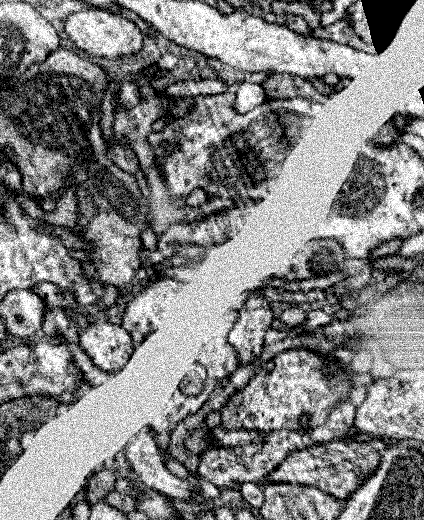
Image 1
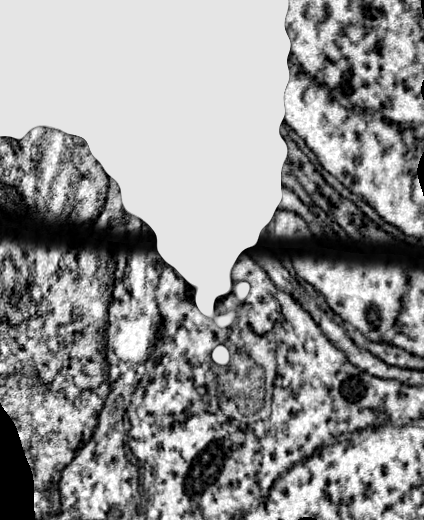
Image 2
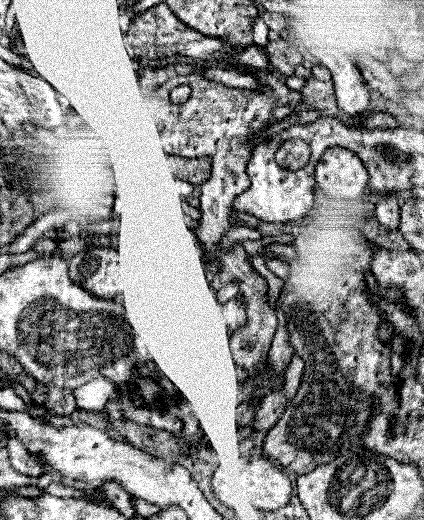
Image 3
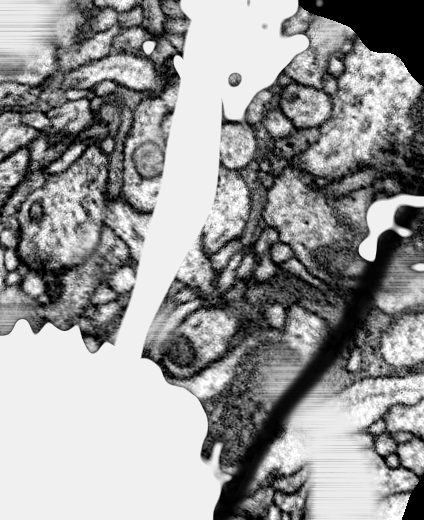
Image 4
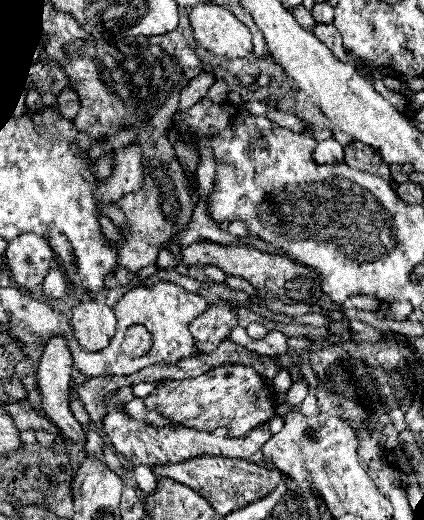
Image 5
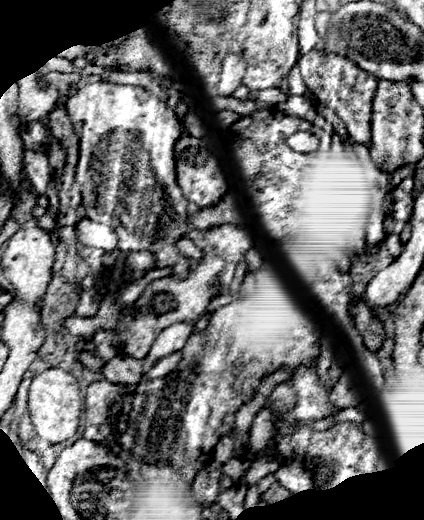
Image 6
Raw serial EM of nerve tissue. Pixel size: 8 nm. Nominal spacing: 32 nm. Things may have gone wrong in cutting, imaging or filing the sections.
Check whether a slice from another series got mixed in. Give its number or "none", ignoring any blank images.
2

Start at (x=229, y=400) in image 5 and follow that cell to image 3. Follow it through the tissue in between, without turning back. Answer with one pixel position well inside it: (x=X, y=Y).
(x=218, y=122)

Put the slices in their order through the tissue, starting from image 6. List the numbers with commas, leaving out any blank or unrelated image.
6, 3, 4, 1, 5

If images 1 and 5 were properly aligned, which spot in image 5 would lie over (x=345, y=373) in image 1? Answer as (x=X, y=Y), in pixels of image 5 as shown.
(x=277, y=401)

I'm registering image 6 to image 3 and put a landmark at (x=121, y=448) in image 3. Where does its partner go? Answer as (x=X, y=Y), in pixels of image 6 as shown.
(x=44, y=282)

